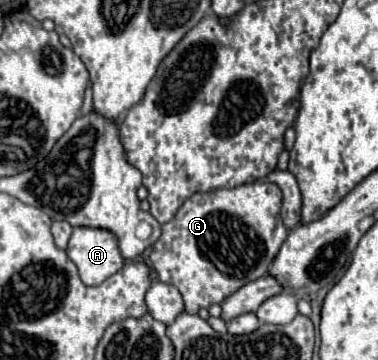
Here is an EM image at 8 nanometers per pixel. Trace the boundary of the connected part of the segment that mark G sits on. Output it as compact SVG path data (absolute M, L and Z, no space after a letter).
M256 181L234 189L194 193L176 217L162 225L162 235L152 245L150 261L158 279L182 293L188 313L222 303L242 285L266 275L288 235L280 207L282 191L274 183Z

